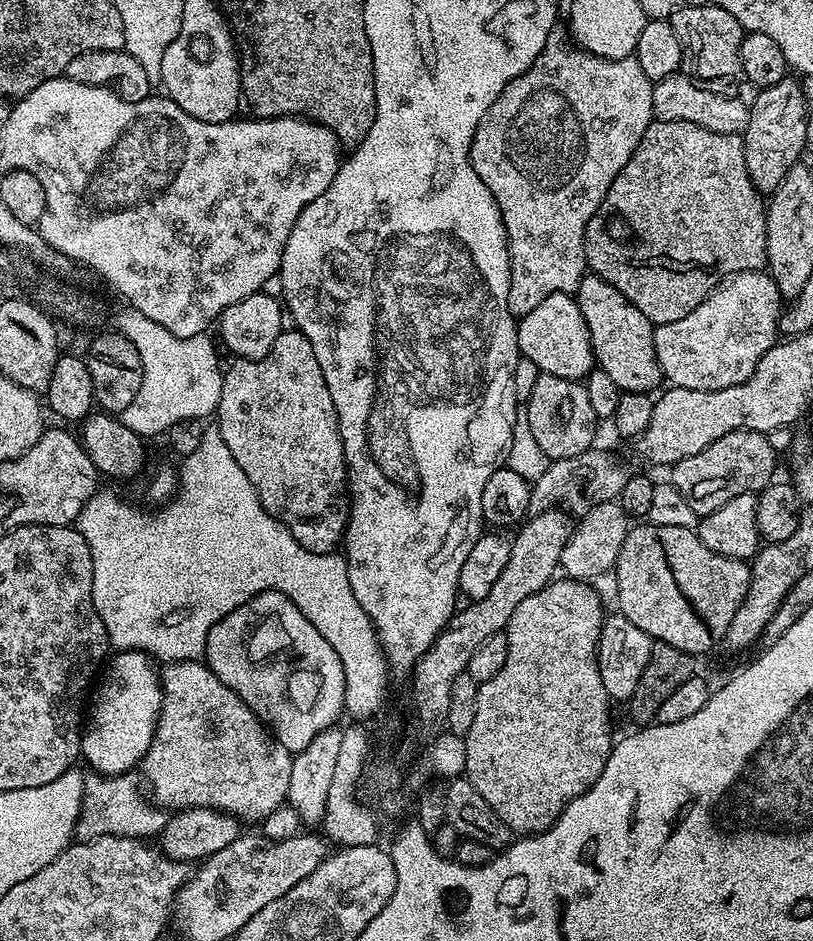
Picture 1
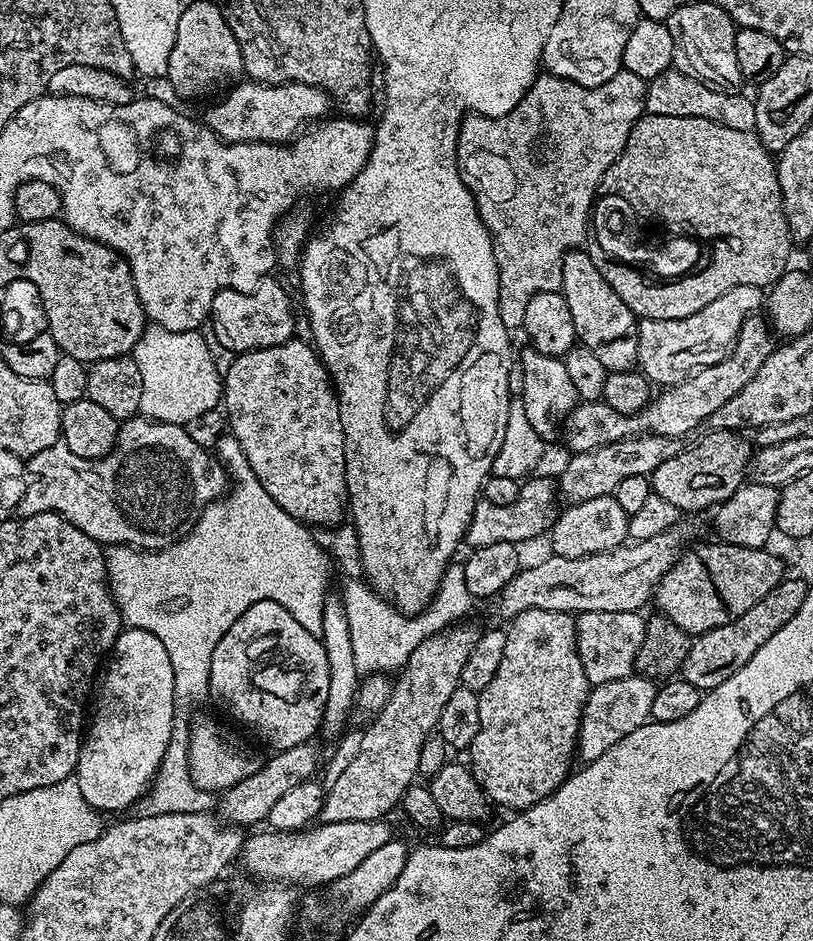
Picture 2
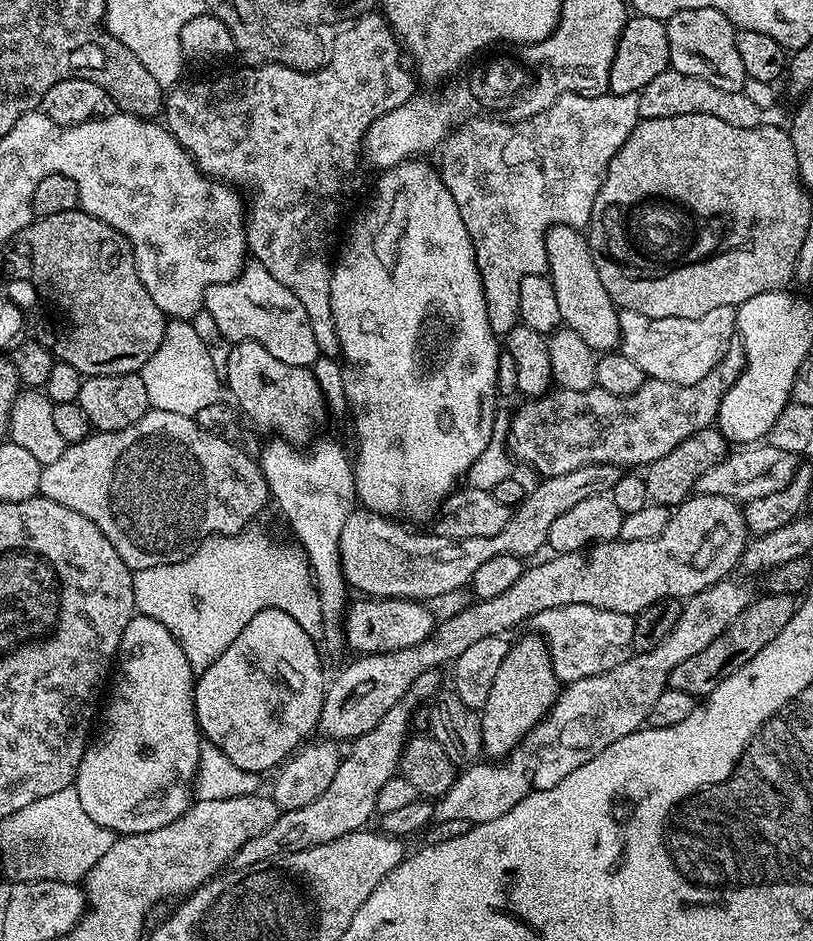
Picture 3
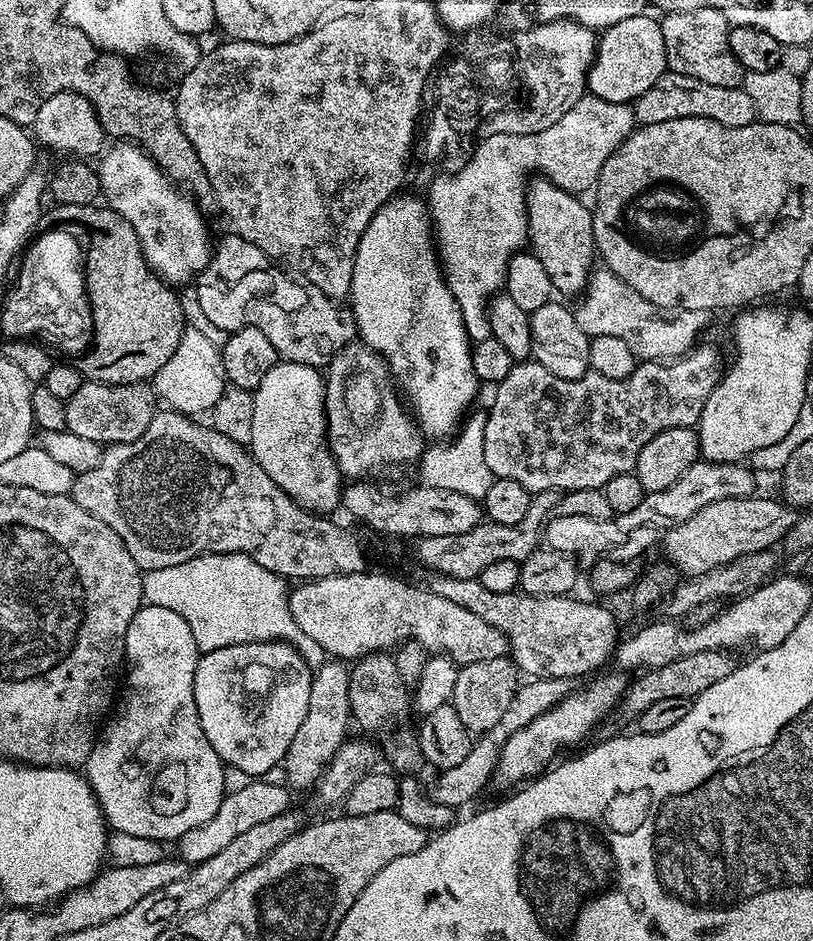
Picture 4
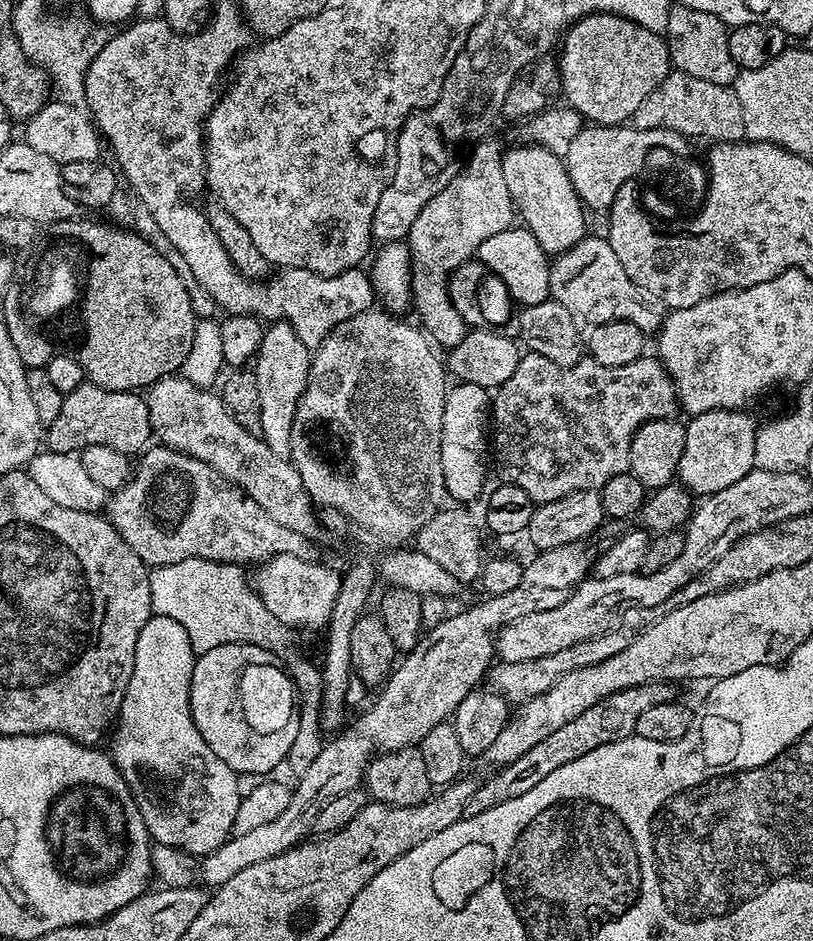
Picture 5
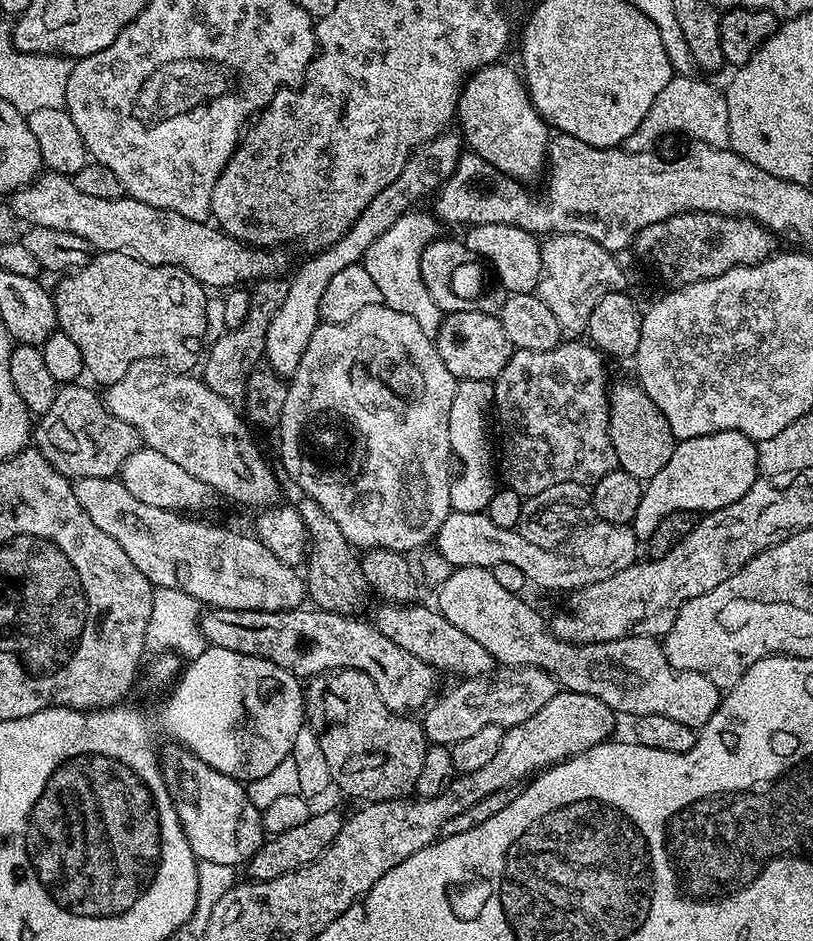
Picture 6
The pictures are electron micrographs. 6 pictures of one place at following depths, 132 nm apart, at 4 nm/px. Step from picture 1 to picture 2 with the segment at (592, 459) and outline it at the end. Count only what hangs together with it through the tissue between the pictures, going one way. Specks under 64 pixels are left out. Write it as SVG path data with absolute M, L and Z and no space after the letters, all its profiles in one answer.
M540 476L525 479L521 485L518 497L509 506L495 506L489 500L477 499L474 514L468 524L465 541L469 547L480 547L495 542L510 542L522 544L524 540L538 537L543 531L549 531L554 519L554 500L558 498L558 486L555 479Z

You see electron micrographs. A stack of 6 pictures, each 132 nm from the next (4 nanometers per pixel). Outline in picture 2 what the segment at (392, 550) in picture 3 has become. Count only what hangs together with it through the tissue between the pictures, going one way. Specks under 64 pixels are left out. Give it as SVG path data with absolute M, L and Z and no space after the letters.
M641 434L630 436L626 440L602 444L592 452L578 452L569 455L568 465L558 475L558 492L565 501L577 504L586 502L590 498L602 498L613 495L616 487L626 478L635 476L651 477L655 468L662 466L666 458L680 451L682 447L679 439L655 434Z

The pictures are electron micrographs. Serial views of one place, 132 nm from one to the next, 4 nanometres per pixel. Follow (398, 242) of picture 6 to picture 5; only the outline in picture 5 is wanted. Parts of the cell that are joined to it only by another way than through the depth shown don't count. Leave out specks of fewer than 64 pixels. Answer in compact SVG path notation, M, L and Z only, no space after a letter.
M483 140L471 149L458 176L420 208L406 237L412 273L411 303L420 311L427 335L444 350L458 346L470 331L470 325L449 296L450 275L475 257L478 246L482 246L486 238L502 234L502 230L514 224L510 190L506 190L506 178L502 178L502 147L496 140Z

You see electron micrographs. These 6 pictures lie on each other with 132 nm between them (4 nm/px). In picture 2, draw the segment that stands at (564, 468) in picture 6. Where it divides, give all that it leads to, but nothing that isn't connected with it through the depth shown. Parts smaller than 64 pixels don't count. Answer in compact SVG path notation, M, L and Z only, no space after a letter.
M750 318L742 326L736 346L726 359L704 368L701 372L695 372L693 376L687 376L679 384L665 387L660 397L657 395L650 399L640 412L632 416L623 416L603 402L577 403L576 408L564 419L562 440L564 436L568 443L567 451L572 454L592 452L602 444L626 440L641 433L684 438L687 432L694 431L699 424L707 425L709 418L722 410L722 406L726 406L726 402L730 402L730 398L734 398L734 394L738 394L738 390L742 390L742 386L746 386L746 382L754 378L754 374L758 374L758 366L766 362L768 353L774 347L774 341L770 337L760 336L760 328L756 322Z

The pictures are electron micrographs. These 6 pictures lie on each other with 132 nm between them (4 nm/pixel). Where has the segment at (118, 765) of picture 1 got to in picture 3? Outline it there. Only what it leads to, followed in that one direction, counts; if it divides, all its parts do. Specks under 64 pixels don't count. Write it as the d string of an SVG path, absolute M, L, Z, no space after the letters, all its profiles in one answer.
M137 614L132 617L120 639L110 688L111 684L108 705L102 708L104 725L100 733L98 728L91 737L84 751L74 787L86 814L90 814L98 826L109 828L120 836L158 830L158 826L174 822L174 818L194 803L194 781L200 768L202 751L202 737L194 706L194 673L174 634L170 634L162 622Z

